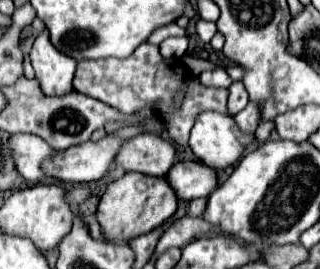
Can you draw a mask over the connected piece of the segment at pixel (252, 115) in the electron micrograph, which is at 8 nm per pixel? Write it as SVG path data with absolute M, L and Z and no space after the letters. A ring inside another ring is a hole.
M248 102L248 106L234 116L234 120L238 122L238 126L240 126L244 132L254 132L256 126L260 124L260 120L262 120L260 106L258 106L256 102Z

